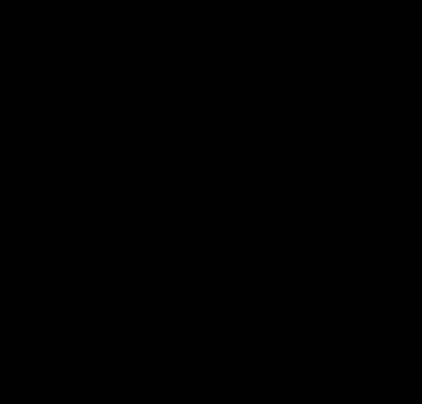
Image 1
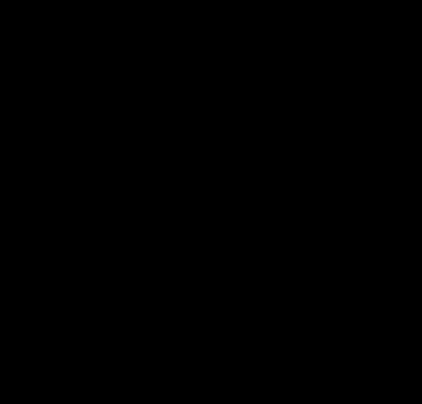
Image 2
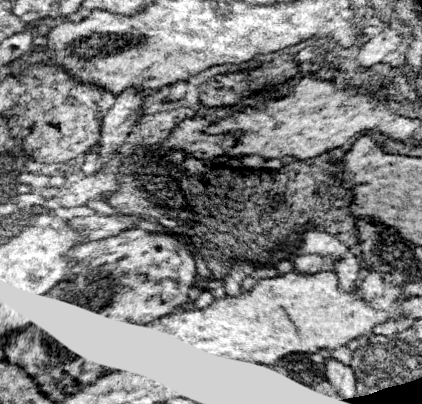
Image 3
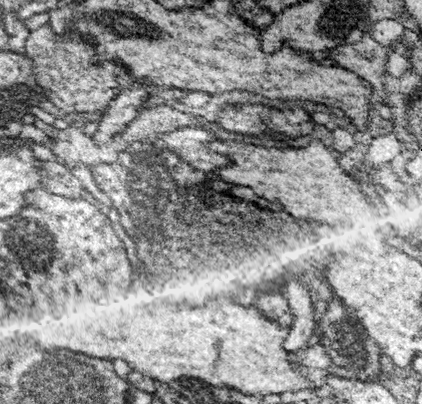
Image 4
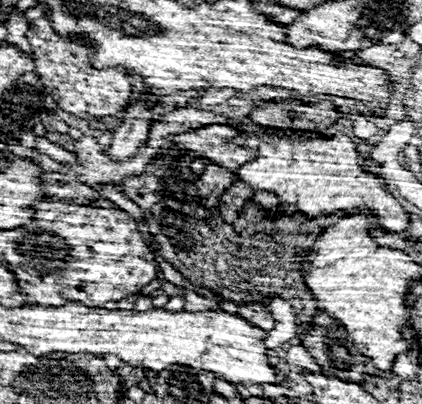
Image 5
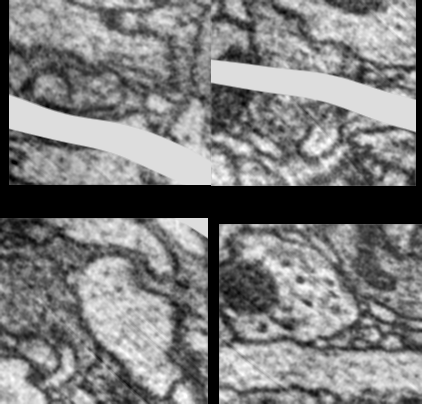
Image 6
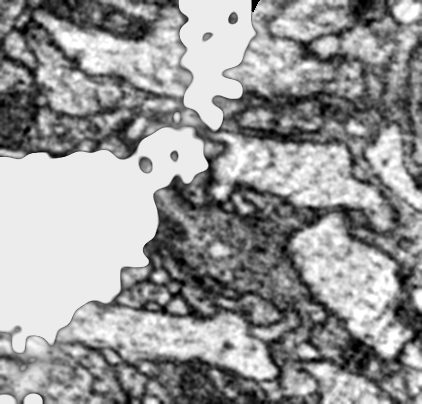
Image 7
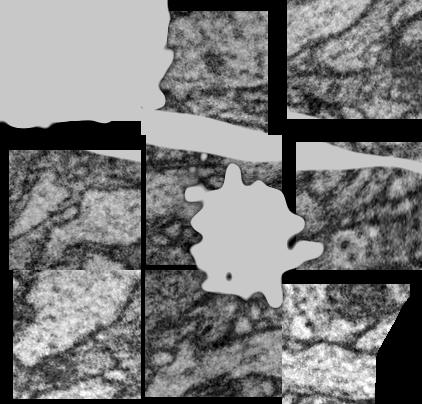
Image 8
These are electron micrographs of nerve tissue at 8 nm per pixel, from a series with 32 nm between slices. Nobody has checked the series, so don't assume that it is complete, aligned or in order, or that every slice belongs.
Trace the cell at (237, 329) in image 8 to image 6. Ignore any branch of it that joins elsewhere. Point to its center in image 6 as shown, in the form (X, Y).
(393, 340)

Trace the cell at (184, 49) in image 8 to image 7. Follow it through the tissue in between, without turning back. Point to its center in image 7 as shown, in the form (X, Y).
(168, 49)

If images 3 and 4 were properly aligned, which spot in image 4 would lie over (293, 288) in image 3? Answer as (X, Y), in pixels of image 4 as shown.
(245, 322)

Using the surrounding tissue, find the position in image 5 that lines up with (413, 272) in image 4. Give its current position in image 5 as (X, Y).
(405, 268)

